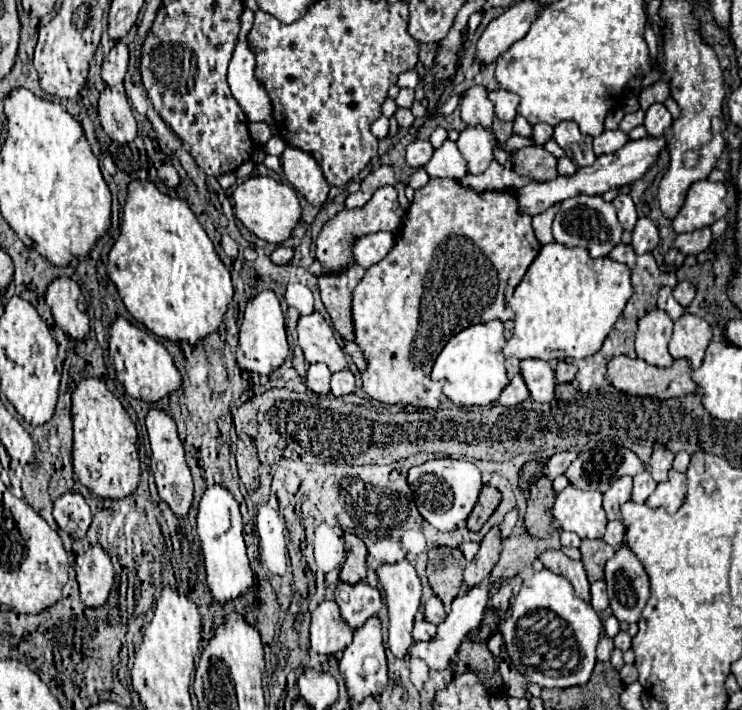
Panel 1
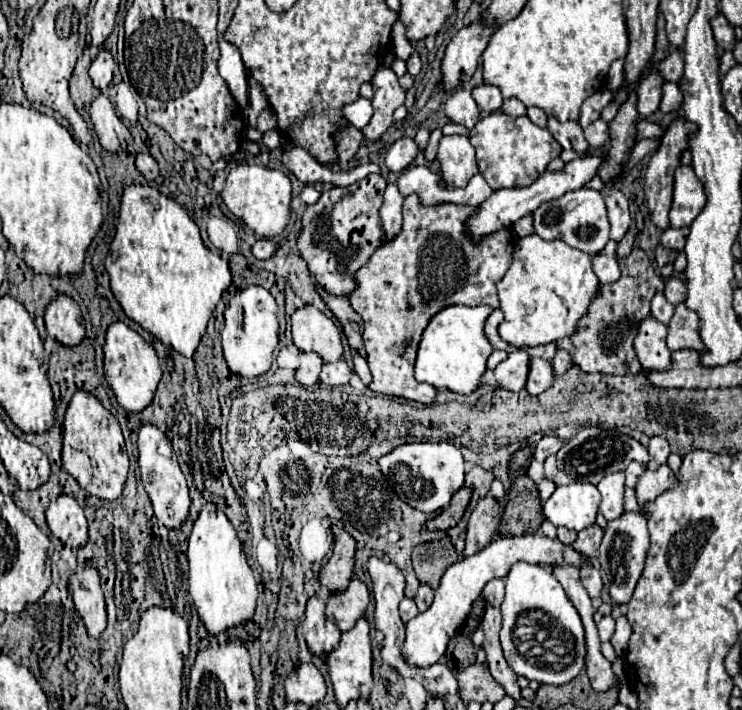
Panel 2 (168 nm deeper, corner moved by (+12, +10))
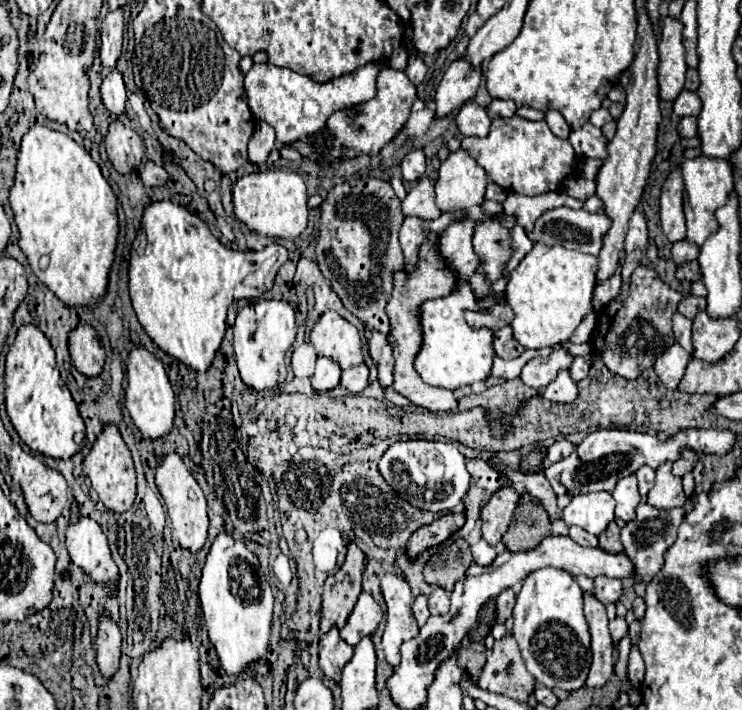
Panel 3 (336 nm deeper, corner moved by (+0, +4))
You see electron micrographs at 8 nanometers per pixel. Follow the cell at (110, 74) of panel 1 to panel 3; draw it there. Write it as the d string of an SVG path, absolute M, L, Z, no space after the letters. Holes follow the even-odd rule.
M112 70L104 78L100 90L102 90L102 102L104 102L106 110L112 116L120 116L124 112L124 102L126 102L126 88L124 88L122 74L118 70Z

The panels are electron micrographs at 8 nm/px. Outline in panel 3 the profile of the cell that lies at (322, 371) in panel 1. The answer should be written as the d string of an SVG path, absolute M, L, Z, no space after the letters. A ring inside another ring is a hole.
M320 356L318 362L316 362L316 370L314 370L314 376L312 376L312 388L314 390L332 390L340 384L340 366L330 360L330 358L324 358Z

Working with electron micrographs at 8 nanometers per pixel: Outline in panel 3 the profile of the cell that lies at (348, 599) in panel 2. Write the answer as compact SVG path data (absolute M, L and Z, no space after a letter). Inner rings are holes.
M362 592L358 596L358 602L356 602L352 614L348 616L344 628L340 630L340 636L350 646L356 646L364 636L374 634L374 630L378 628L380 620L382 620L382 608L380 608L380 604L372 598L372 594Z

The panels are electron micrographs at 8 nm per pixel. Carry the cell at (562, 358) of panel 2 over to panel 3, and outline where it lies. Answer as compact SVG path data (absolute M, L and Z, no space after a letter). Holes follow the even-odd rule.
M576 356L568 372L570 372L572 380L576 380L576 382L578 382L578 380L582 380L582 378L586 378L586 376L588 376L588 370L590 370L588 360L584 360L582 356Z

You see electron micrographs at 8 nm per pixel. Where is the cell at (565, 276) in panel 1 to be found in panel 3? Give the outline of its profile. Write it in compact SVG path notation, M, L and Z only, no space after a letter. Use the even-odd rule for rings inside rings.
M536 242L518 268L510 274L510 282L506 286L506 302L514 310L514 338L524 348L532 350L554 348L556 344L570 340L580 322L594 310L592 298L596 272L596 256L568 250L564 246L546 246Z

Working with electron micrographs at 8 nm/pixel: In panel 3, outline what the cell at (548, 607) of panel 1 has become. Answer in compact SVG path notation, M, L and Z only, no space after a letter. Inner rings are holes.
M540 568L522 582L514 606L512 634L518 642L524 664L536 682L566 692L584 686L592 662L590 632L582 614L582 590L568 572Z

